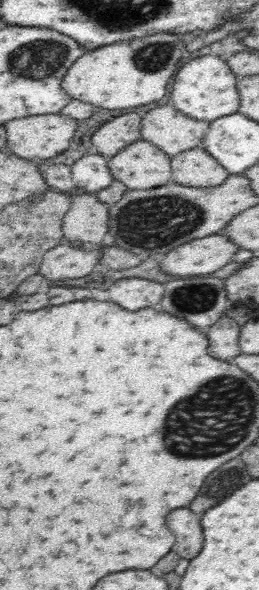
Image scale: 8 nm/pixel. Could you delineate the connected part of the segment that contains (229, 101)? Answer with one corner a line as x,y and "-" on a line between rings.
212,55
198,57
186,63
174,77
174,85
170,91
170,104
184,115
206,122
238,112
240,105
238,77
226,63
224,57
212,57

